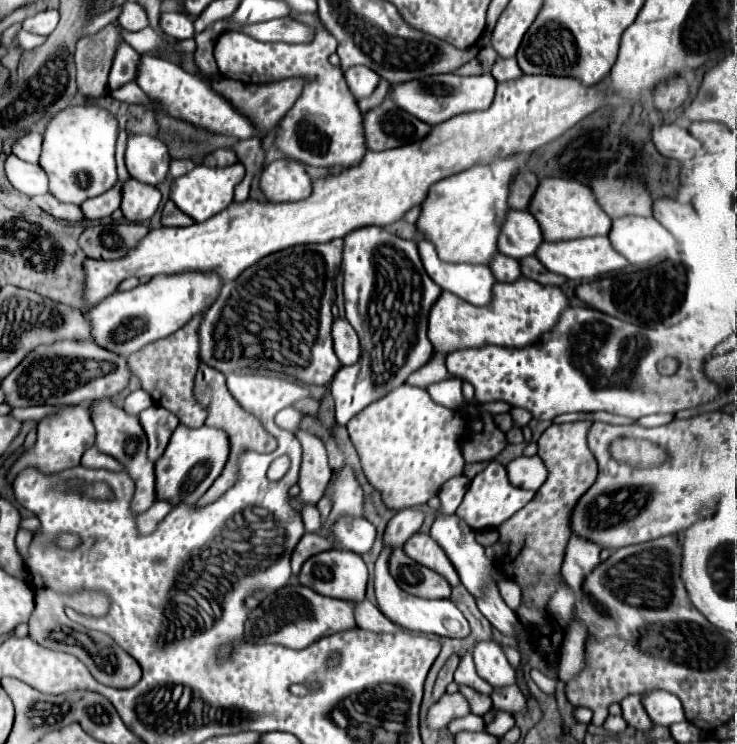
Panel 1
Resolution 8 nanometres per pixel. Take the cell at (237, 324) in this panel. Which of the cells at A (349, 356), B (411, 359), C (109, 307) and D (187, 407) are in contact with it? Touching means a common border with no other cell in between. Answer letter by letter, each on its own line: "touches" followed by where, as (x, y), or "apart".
A: touches (333, 345)
B: touches (341, 252)
C: touches (215, 299)
D: touches (199, 335)

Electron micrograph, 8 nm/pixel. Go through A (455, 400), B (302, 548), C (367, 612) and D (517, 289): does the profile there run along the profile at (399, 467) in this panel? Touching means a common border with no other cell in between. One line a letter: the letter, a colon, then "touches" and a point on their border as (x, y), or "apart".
A: touches (440, 403)
B: apart
C: apart
D: touches (415, 386)

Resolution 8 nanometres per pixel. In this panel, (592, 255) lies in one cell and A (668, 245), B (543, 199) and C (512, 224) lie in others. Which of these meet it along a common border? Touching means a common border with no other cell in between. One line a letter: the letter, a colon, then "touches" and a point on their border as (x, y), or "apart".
A: touches (618, 252)
B: touches (575, 239)
C: touches (539, 247)

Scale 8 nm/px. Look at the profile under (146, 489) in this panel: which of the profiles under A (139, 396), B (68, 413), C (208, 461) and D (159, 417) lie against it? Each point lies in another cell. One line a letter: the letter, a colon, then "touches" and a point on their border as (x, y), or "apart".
A: touches (127, 411)
B: touches (93, 425)
C: touches (155, 482)
D: touches (147, 439)

